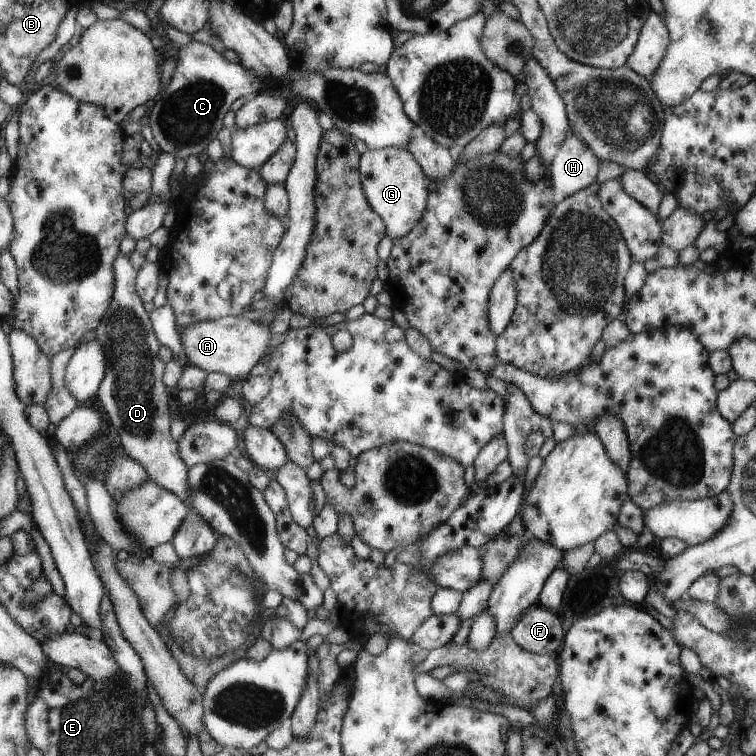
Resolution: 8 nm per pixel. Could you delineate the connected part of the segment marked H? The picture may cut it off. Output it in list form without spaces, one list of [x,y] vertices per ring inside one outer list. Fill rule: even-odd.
[[[568,132],[548,168],[554,201],[558,203],[595,182],[600,162],[583,141]]]

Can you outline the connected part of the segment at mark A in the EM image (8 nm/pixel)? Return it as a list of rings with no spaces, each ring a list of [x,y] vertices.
[[[225,315],[220,319],[199,321],[177,333],[189,365],[195,365],[206,373],[221,373],[235,379],[247,374],[265,354],[271,338],[269,325],[241,317]]]

